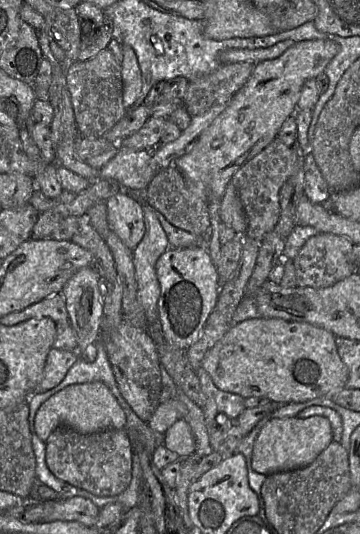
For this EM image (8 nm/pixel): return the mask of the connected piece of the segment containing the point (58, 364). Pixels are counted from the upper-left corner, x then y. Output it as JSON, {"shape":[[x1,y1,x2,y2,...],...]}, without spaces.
{"shape":[[52,348,46,358,43,376,34,393,48,391,60,384,67,371,79,357,76,350]]}

